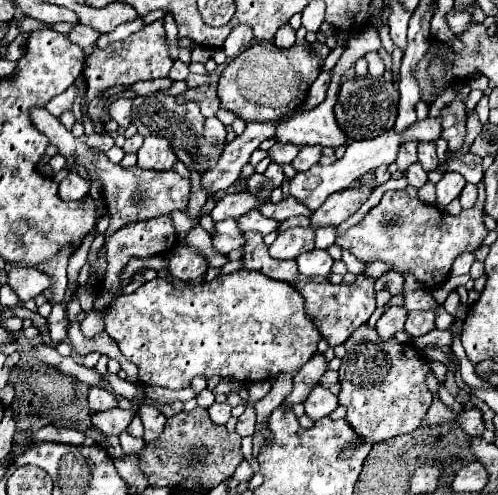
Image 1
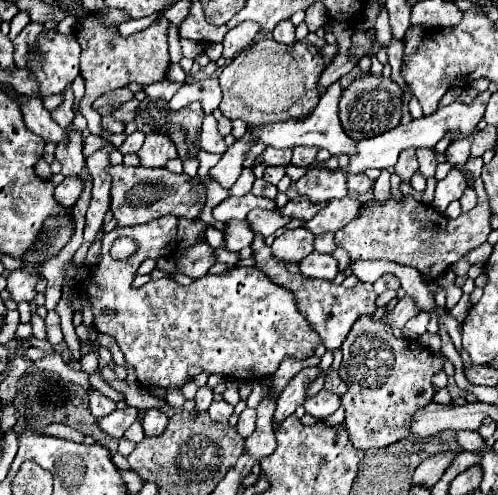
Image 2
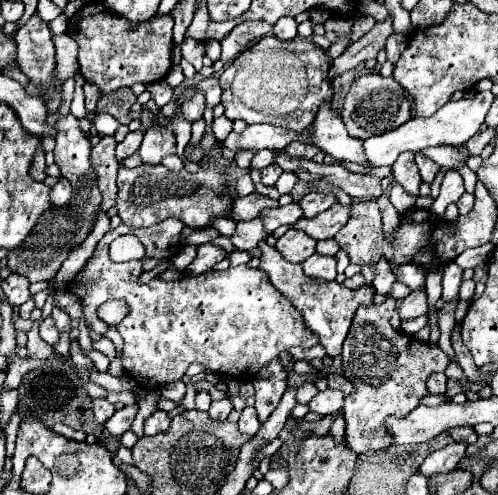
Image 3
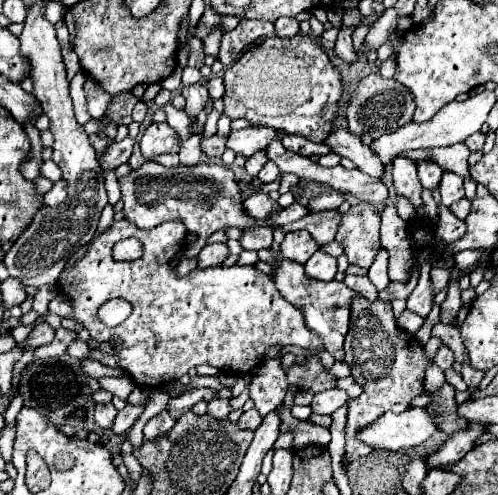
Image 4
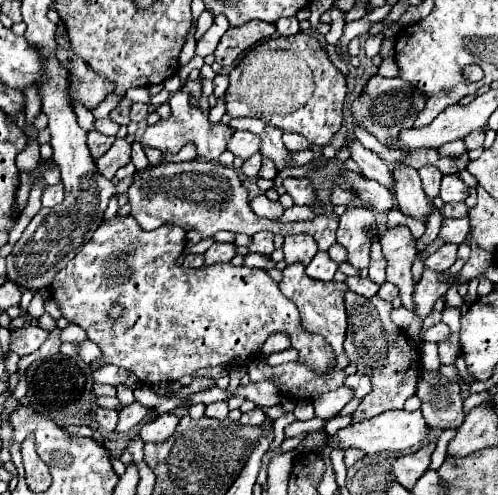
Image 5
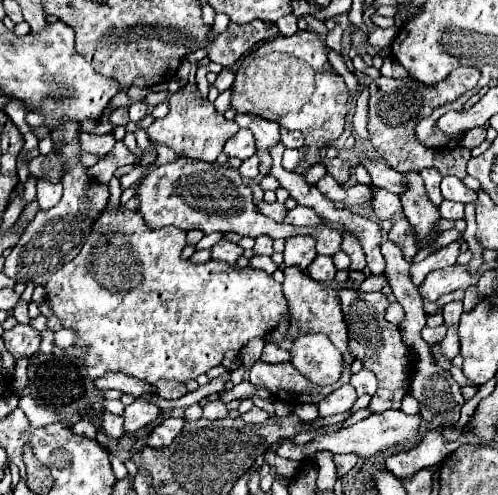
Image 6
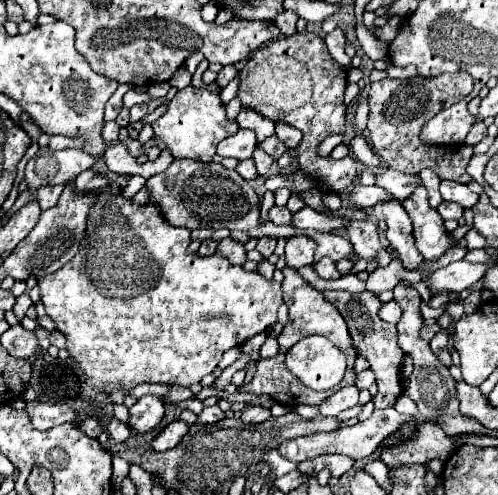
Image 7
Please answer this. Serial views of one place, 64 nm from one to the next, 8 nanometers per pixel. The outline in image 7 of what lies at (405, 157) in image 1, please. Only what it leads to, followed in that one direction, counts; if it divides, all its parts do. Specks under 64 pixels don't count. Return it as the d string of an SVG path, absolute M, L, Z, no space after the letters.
M418 184L416 192L412 192L412 196L408 200L404 200L402 204L412 220L416 248L420 250L420 254L428 260L440 258L448 250L448 246L452 246L454 242L450 240L448 232L444 230L442 216L438 214L438 210L434 210L428 204L426 188L422 184Z

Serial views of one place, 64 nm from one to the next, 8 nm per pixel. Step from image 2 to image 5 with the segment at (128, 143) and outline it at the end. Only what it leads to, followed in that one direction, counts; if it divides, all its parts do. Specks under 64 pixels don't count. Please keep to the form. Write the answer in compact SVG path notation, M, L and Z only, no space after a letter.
M116 140L116 142L110 146L110 150L96 160L96 166L98 166L98 170L100 170L108 180L112 180L112 178L114 178L114 172L116 172L118 168L126 166L128 162L130 162L130 144L128 144L128 140Z

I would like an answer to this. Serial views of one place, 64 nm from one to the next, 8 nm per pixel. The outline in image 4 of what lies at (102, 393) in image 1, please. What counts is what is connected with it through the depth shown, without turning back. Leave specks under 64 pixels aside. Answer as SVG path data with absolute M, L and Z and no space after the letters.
M96 404L96 422L102 428L110 428L116 416L116 408L112 404Z

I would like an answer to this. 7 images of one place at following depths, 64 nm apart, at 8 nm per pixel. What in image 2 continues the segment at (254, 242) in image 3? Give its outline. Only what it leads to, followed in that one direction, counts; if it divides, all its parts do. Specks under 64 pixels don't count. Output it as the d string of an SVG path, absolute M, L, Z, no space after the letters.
M230 220L226 222L226 230L224 230L224 248L230 252L238 252L246 246L250 246L254 238L254 232L248 228L246 222L240 220Z

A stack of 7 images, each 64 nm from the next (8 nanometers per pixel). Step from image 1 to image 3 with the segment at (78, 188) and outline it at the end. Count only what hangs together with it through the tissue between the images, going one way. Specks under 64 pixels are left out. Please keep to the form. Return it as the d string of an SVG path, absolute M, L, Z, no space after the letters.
M60 178L58 184L50 190L50 200L54 206L66 206L68 200L72 200L72 184L68 184L68 180Z

